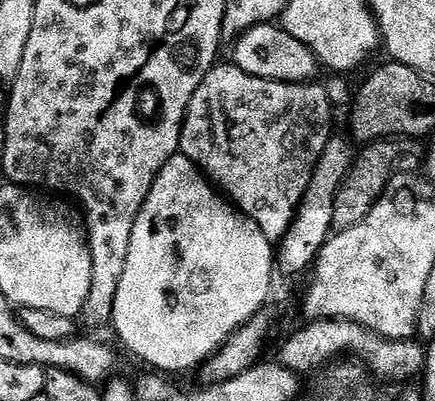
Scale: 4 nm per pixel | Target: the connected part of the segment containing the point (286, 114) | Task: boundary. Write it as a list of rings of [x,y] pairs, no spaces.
[[[217,64],[213,66],[209,74],[202,80],[202,84],[194,92],[184,117],[184,127],[180,133],[179,153],[185,154],[189,160],[196,163],[201,171],[227,195],[236,209],[243,212],[247,218],[253,218],[258,224],[258,228],[262,228],[262,232],[266,235],[269,242],[279,244],[286,236],[290,224],[296,218],[296,210],[300,206],[300,201],[304,199],[304,193],[310,184],[314,168],[326,148],[330,135],[333,133],[332,113],[334,113],[334,107],[332,101],[328,99],[328,91],[323,85],[312,86],[316,84],[313,84],[311,81],[275,82],[274,80],[266,80],[258,76],[250,76],[238,69],[235,64],[227,65]]]

